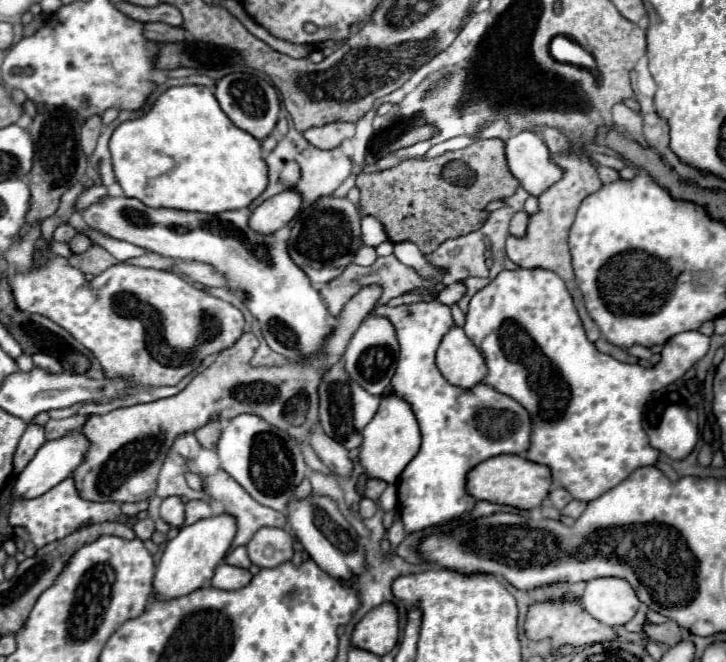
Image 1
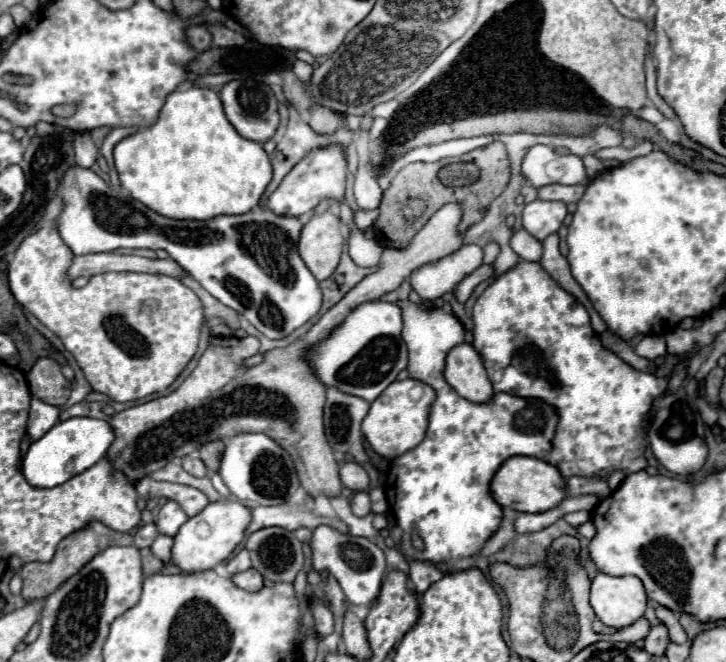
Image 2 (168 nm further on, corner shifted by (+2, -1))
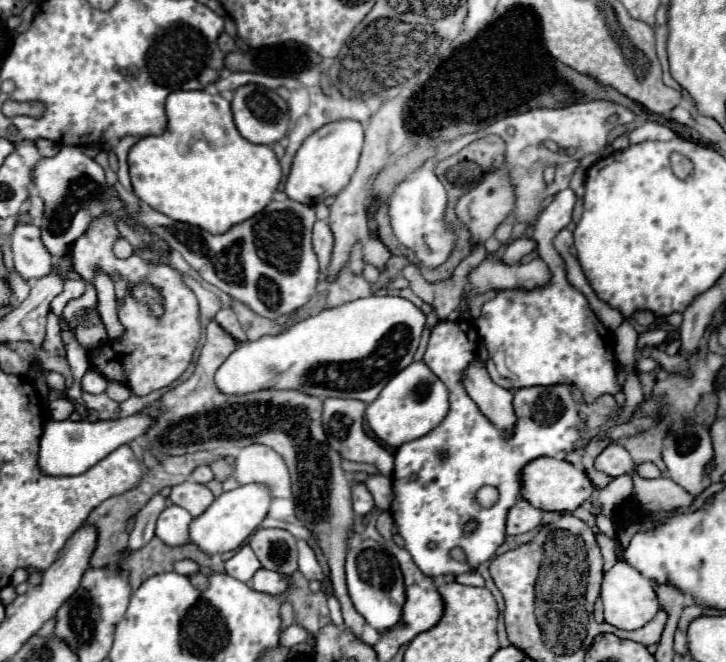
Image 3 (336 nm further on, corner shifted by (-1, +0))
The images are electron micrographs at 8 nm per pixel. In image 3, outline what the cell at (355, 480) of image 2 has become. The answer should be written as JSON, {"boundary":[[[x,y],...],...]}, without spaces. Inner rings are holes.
{"boundary":[[[380,473],[376,475],[370,475],[366,481],[364,481],[366,489],[372,493],[376,505],[386,511],[390,507],[390,499],[392,499],[392,479],[390,477],[384,477]]]}

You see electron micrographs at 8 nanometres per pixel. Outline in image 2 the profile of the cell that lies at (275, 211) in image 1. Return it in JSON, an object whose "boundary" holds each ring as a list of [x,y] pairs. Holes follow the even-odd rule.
{"boundary":[[[329,144],[325,148],[313,148],[307,156],[303,156],[303,160],[299,160],[299,164],[295,164],[295,168],[283,178],[279,188],[269,196],[267,208],[271,208],[275,214],[301,216],[327,198],[345,202],[345,178],[347,178],[347,154],[343,146]]]}

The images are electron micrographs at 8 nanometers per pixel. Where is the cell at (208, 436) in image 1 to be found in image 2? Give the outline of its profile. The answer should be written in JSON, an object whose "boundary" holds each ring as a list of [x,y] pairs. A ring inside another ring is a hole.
{"boundary":[[[221,440],[209,442],[199,448],[199,458],[207,466],[207,470],[213,470],[213,472],[219,470],[219,460],[223,456],[223,448],[225,448],[225,442],[221,442]]]}

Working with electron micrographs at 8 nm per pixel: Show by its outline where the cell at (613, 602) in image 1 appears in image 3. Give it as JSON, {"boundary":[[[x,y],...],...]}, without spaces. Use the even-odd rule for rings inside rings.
{"boundary":[[[618,561],[610,571],[604,573],[600,597],[604,603],[606,623],[610,623],[618,629],[626,629],[626,631],[644,627],[660,611],[660,605],[658,605],[658,599],[654,593],[654,585],[624,561]]]}

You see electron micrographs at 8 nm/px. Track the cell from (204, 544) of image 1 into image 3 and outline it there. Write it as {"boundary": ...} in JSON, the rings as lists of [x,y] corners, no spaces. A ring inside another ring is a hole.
{"boundary":[[[254,483],[222,493],[218,499],[214,499],[214,503],[200,517],[192,519],[190,543],[194,543],[208,557],[238,549],[246,541],[246,537],[262,523],[262,519],[268,513],[270,501],[272,499],[270,499],[266,487],[258,487]]]}

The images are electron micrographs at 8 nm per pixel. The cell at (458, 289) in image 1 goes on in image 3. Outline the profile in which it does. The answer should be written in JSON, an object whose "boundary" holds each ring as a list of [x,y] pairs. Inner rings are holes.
{"boundary":[[[516,239],[506,247],[504,257],[500,261],[506,263],[506,265],[512,265],[512,263],[518,263],[524,255],[528,255],[532,251],[534,251],[534,241],[532,239]]]}

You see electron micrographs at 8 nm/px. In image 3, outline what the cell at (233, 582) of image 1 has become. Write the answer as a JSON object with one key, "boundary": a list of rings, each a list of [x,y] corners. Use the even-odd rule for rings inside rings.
{"boundary":[[[258,569],[256,575],[250,581],[254,591],[260,593],[270,593],[270,595],[278,595],[284,593],[288,589],[288,579],[282,579],[282,575],[278,575],[276,571],[266,571],[266,569]]]}

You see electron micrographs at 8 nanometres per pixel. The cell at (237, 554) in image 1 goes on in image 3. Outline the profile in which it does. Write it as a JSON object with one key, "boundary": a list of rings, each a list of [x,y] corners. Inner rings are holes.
{"boundary":[[[244,545],[234,557],[230,557],[230,559],[224,563],[224,567],[226,567],[226,573],[228,573],[230,577],[248,583],[248,581],[252,579],[252,575],[260,569],[260,563],[258,563],[254,551],[252,551],[248,545]]]}

